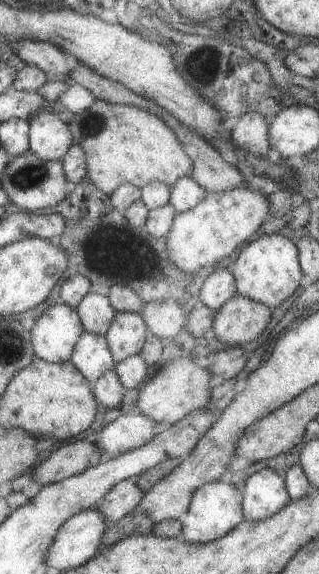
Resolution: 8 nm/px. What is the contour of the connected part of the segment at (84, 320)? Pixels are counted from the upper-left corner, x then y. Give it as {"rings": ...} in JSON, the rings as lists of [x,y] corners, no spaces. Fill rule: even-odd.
{"rings":[[[89,292],[76,305],[75,311],[82,330],[95,335],[103,335],[117,313],[106,296]]]}

